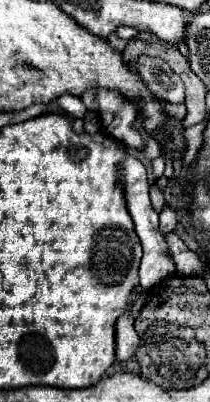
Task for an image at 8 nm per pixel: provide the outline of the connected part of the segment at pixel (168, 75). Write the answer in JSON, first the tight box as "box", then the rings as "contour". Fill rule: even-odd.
{"box":[135,56,183,102],"contour":[[[139,56],[135,64],[135,72],[139,78],[151,88],[153,96],[163,100],[163,102],[183,102],[183,82],[173,70],[161,70],[159,58],[151,56]]]}

